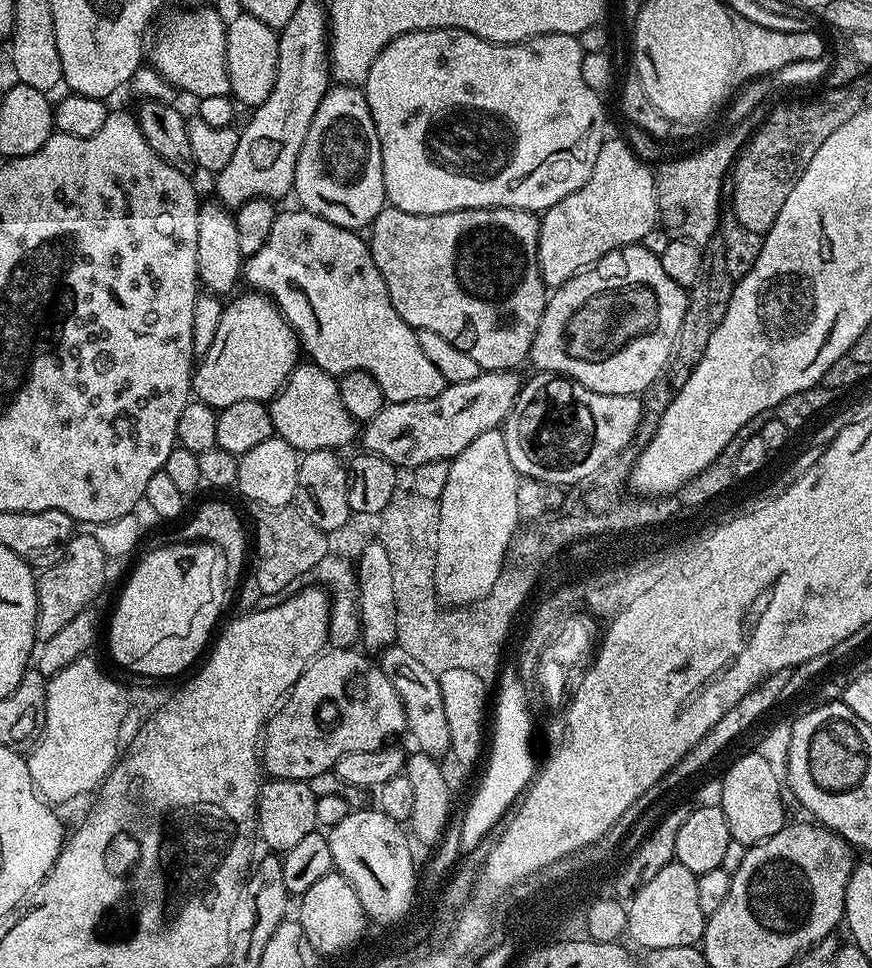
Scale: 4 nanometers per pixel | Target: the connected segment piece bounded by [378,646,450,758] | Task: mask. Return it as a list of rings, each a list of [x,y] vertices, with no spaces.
[[[397,646],[383,649],[379,653],[378,663],[402,698],[402,706],[408,712],[406,732],[416,739],[415,747],[428,756],[443,757],[443,752],[445,755],[450,749],[450,730],[446,726],[446,710],[442,706],[439,675],[422,666],[413,655]]]

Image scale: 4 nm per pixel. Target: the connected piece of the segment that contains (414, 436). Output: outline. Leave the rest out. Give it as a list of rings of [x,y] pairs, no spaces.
[[[512,370],[481,371],[480,376],[470,382],[448,384],[442,394],[434,398],[385,403],[384,408],[363,425],[363,451],[386,458],[386,462],[395,464],[400,470],[411,470],[439,460],[450,462],[462,454],[462,450],[466,450],[466,446],[470,446],[478,434],[486,434],[486,430],[494,430],[503,425],[522,387],[522,380],[516,375]]]

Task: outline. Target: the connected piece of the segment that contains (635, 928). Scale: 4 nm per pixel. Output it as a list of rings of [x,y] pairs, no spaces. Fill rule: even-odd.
[[[670,863],[658,870],[658,875],[646,882],[642,890],[631,897],[627,905],[627,939],[632,939],[643,950],[670,950],[670,946],[696,946],[704,939],[706,917],[698,902],[697,875],[686,866]]]

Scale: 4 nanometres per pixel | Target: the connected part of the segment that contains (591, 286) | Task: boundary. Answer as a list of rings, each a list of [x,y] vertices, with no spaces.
[[[643,243],[628,244],[624,248],[616,248],[613,252],[608,252],[591,268],[584,269],[574,278],[570,278],[561,286],[555,289],[548,297],[548,305],[544,307],[542,322],[538,322],[538,334],[534,334],[532,351],[530,353],[530,364],[544,374],[555,374],[567,376],[569,380],[586,386],[598,394],[618,394],[619,396],[634,396],[646,390],[646,386],[658,378],[667,367],[672,357],[672,351],[676,347],[679,328],[683,325],[683,315],[687,313],[688,293],[686,288],[674,282],[670,275],[666,274],[662,268],[660,257],[655,256],[650,250],[646,250]]]

